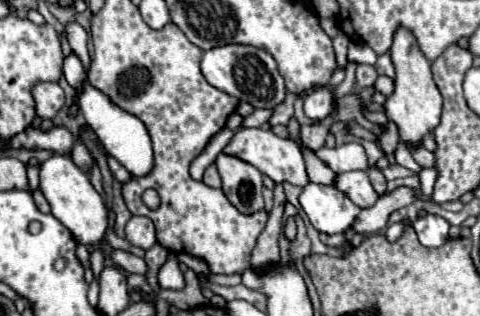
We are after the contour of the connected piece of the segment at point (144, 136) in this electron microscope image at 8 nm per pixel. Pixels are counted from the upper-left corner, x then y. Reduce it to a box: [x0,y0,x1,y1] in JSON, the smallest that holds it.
[62,52,154,176]

